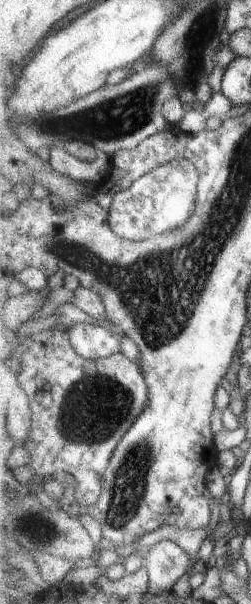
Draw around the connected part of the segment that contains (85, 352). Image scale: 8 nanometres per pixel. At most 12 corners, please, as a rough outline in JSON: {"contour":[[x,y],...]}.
{"contour":[[110,319],[77,323],[71,343],[90,360],[119,352],[128,336]]}

